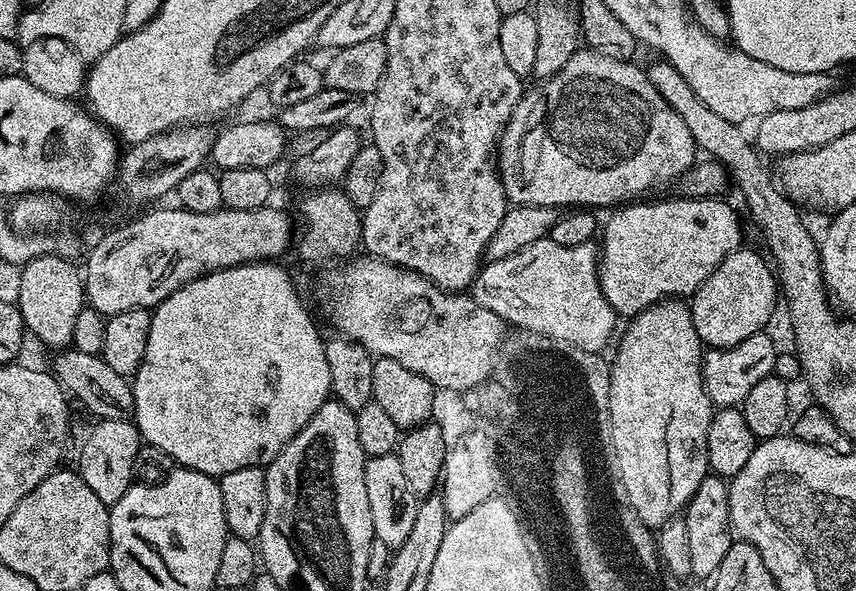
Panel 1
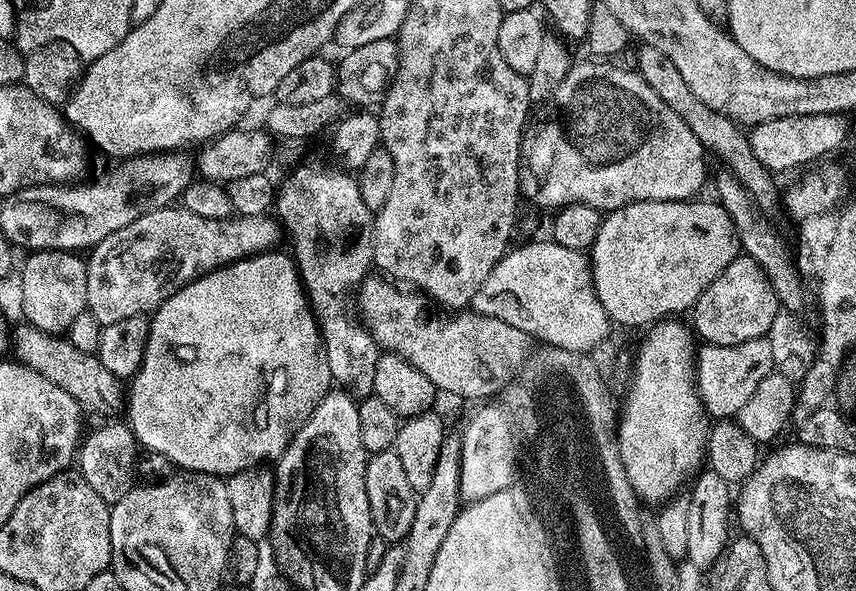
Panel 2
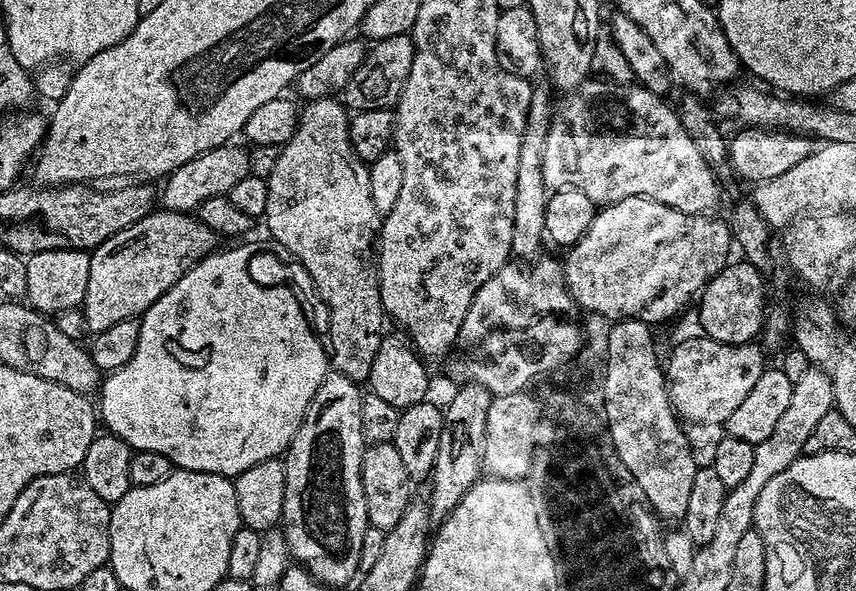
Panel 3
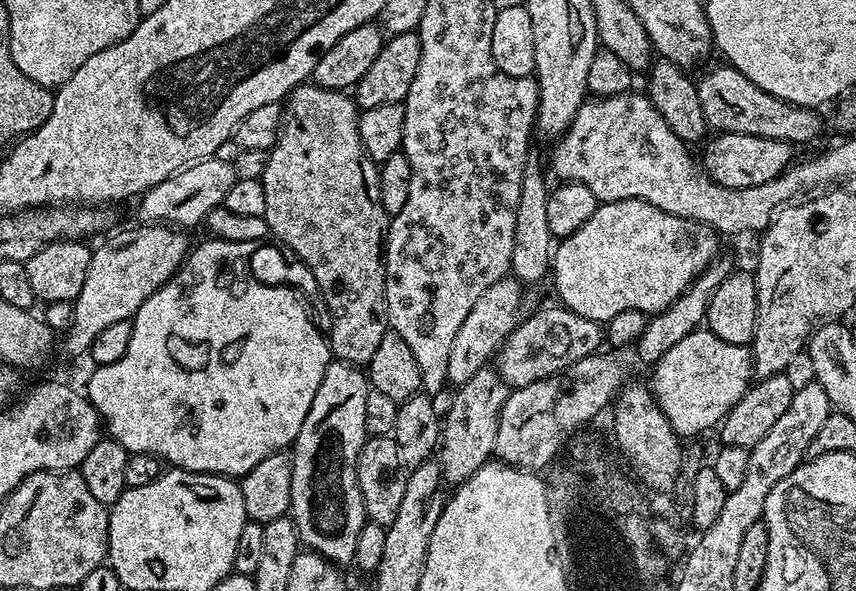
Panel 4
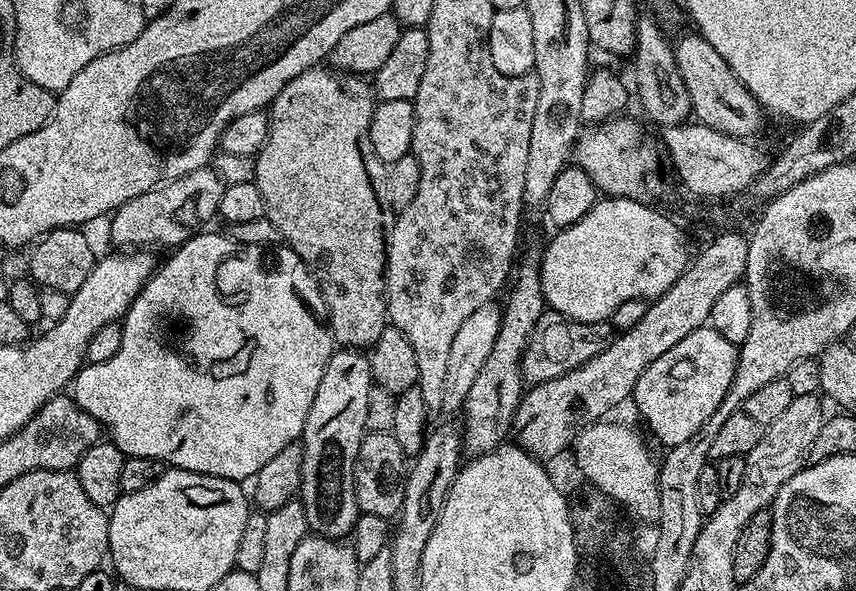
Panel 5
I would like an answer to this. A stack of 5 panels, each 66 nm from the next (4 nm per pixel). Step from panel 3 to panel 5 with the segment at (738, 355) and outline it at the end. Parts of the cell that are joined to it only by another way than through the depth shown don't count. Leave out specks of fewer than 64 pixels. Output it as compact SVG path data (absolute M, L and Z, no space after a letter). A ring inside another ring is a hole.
M705 326L687 334L678 346L666 350L662 358L650 362L650 366L642 370L642 378L638 378L631 399L636 400L641 418L664 443L665 449L686 442L690 434L698 434L698 426L718 410L718 402L726 398L730 382L734 382L737 355L737 345L726 342L718 330Z

